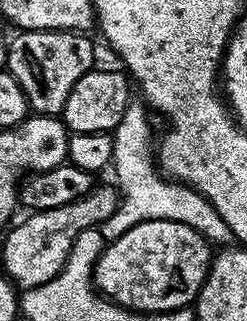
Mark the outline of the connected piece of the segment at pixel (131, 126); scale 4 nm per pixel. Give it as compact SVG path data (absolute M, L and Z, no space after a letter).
M129 101L126 112L122 112L122 120L118 120L115 130L111 131L111 169L116 170L115 181L122 197L116 211L108 217L107 229L123 232L150 220L170 220L194 228L209 243L229 241L229 228L220 218L220 213L212 207L210 199L199 194L196 187L188 186L185 182L173 182L160 173L154 153L154 134L152 138L144 110L146 106L143 101Z

